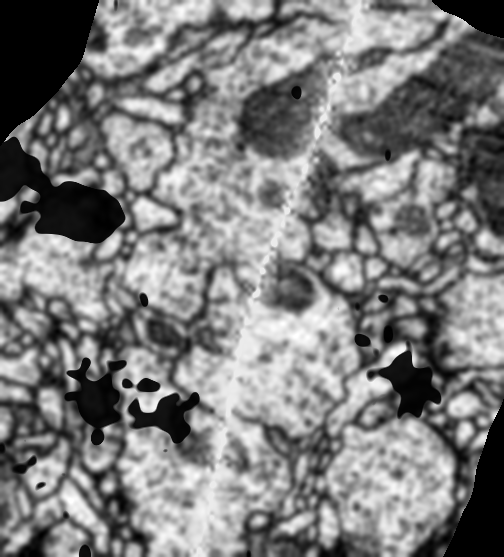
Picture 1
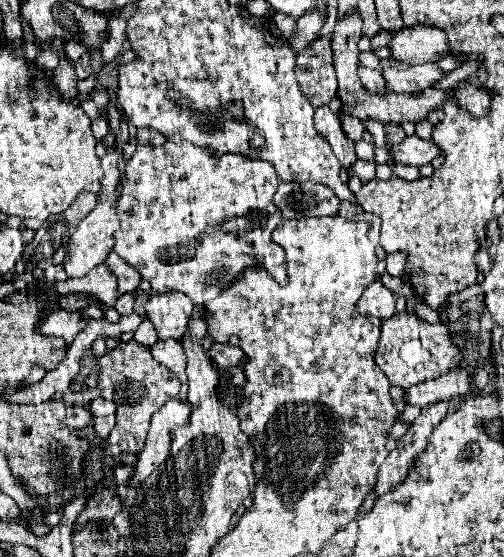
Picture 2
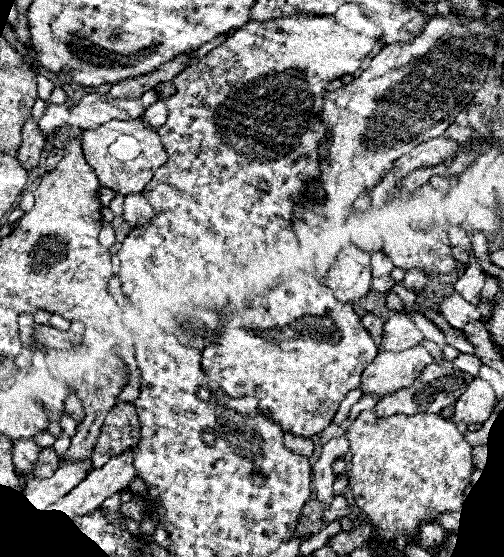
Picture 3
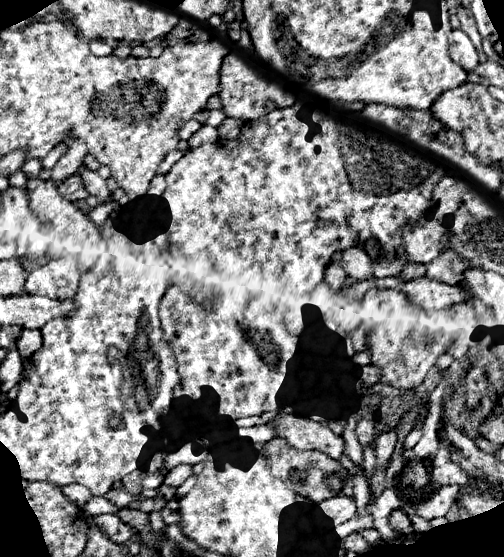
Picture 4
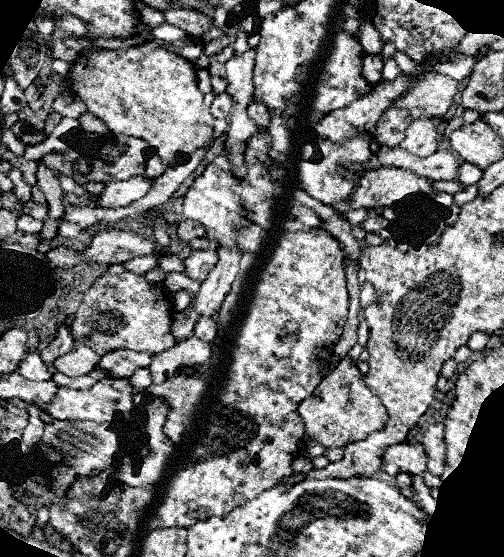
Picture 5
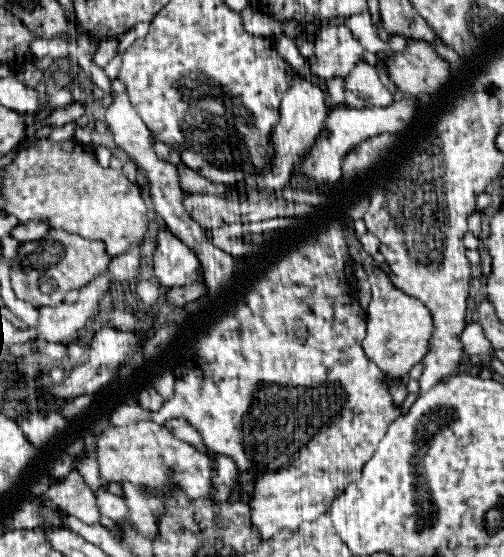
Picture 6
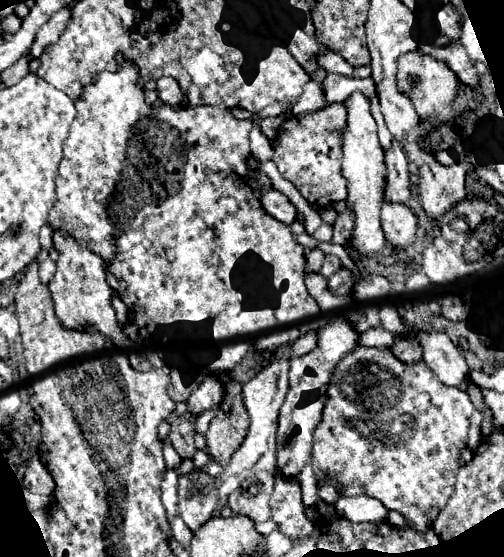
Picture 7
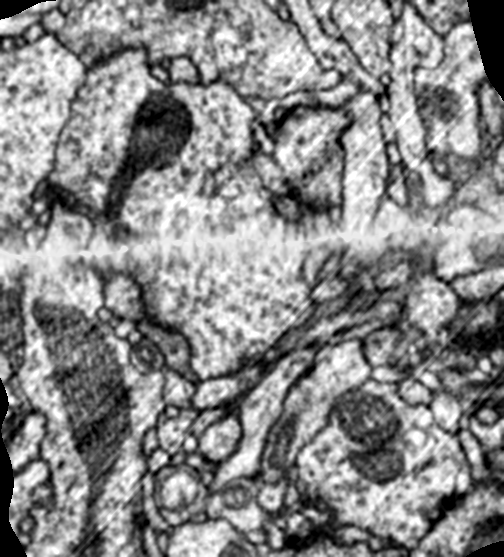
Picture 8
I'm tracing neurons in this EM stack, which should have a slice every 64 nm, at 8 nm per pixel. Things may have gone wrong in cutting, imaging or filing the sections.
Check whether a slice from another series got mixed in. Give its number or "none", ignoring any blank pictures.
none

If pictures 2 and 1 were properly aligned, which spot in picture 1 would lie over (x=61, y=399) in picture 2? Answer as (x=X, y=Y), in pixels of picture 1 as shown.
(x=480, y=246)

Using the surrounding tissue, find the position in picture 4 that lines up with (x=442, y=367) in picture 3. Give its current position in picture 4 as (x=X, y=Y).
(x=332, y=461)

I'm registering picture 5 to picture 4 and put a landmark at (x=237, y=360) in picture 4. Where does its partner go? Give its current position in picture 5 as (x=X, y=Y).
(x=246, y=203)

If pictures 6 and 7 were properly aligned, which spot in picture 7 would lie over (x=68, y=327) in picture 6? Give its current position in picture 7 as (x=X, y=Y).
(x=432, y=191)

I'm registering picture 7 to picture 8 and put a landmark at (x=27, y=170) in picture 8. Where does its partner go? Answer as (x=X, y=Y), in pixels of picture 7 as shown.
(x=27, y=212)

